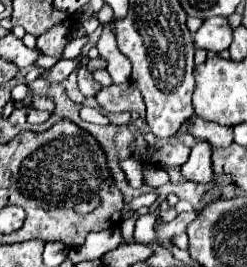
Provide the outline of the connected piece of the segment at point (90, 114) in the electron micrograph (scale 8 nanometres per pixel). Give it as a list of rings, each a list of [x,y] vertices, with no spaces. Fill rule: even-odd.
[[[82,107],[80,110],[80,118],[84,121],[95,123],[98,125],[107,125],[110,123],[107,116],[101,114],[99,111],[89,107]]]

